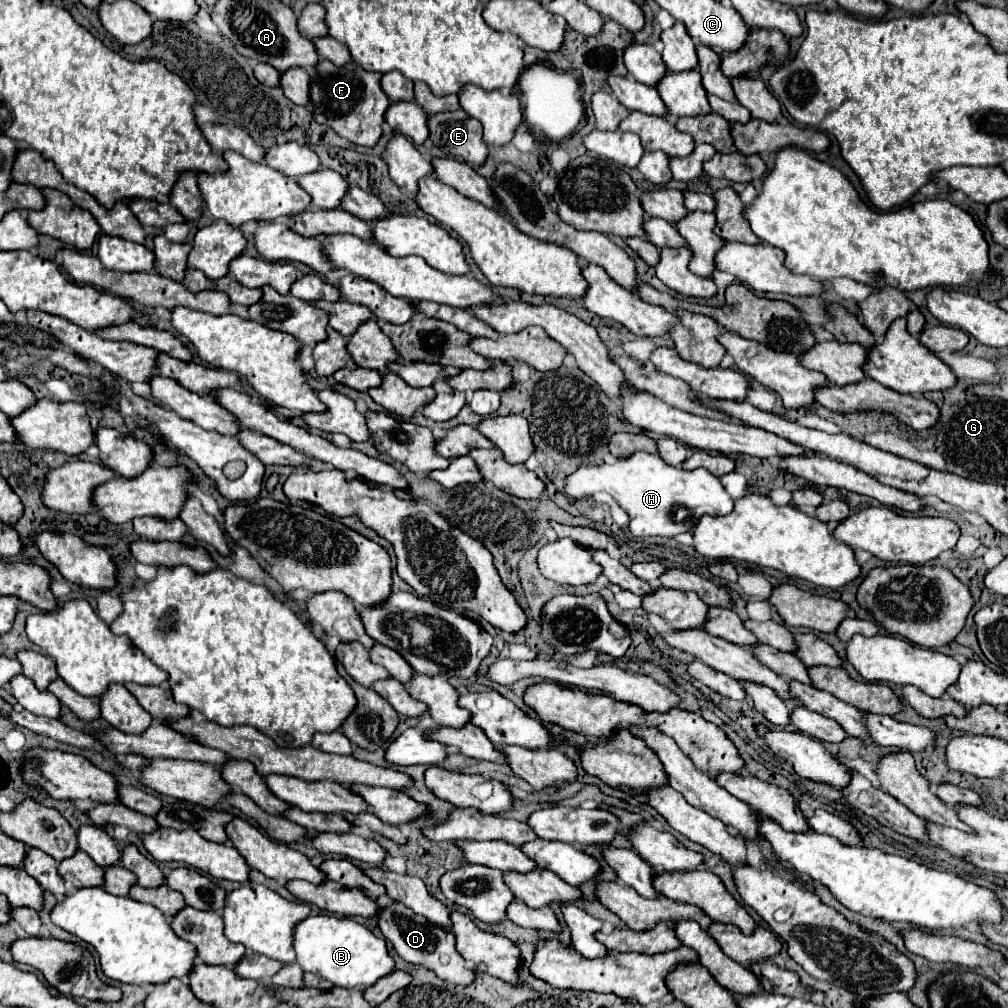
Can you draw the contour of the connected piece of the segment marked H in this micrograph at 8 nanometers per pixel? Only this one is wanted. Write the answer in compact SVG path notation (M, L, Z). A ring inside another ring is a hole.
M635 453L633 457L621 459L611 467L583 465L565 479L565 493L579 501L601 491L613 495L619 505L629 513L629 529L637 537L675 537L679 533L693 531L695 523L703 515L729 515L733 511L733 499L721 485L719 477L705 469L685 471L681 467L671 467L659 455L651 453ZM677 507L687 507L693 513L691 521L687 519L683 523L675 523L673 511Z

